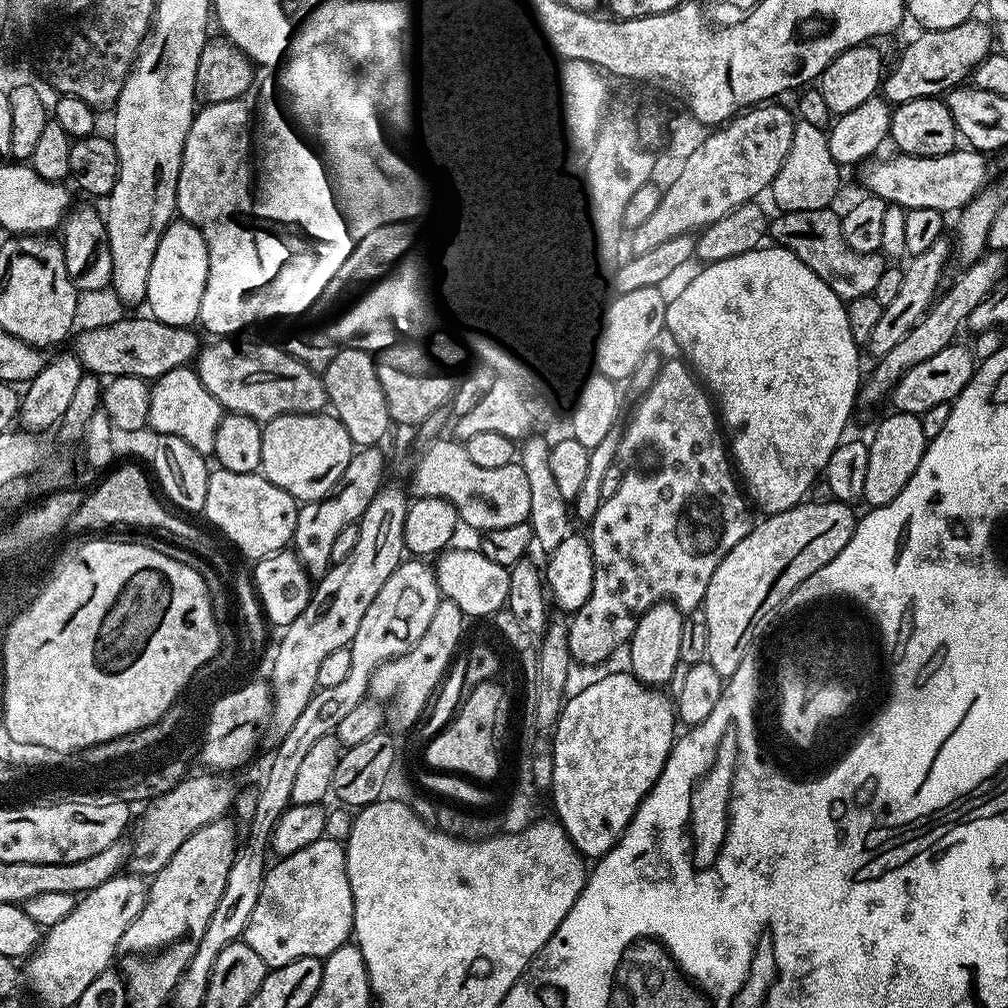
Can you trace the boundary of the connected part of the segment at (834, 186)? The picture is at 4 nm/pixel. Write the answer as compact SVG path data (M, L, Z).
M804 120L797 121L789 152L770 187L770 195L772 194L777 209L793 212L831 207L840 182L834 178L830 166L832 167L832 159L829 154L827 133L814 124Z

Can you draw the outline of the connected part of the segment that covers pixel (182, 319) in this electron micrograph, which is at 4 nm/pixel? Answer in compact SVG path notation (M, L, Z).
M173 219L158 242L158 250L154 250L154 262L150 262L146 308L151 319L179 328L195 325L200 318L207 273L208 255L202 234L190 222Z

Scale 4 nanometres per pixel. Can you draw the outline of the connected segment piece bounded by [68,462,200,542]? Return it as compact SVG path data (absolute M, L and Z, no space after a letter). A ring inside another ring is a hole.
M126 463L130 464L124 464L121 468L113 467L107 473L109 476L93 492L89 491L85 495L82 506L78 506L78 510L74 510L74 518L70 518L68 528L71 531L92 534L95 533L92 532L95 528L104 528L107 524L129 524L132 528L154 528L150 530L159 530L180 542L192 542L188 540L198 539L200 532L188 521L191 519L185 518L175 511L172 511L173 513L167 512L160 505L161 497L154 487L149 473L147 471L144 473L142 469L135 468L135 463ZM156 528L161 528L161 530Z

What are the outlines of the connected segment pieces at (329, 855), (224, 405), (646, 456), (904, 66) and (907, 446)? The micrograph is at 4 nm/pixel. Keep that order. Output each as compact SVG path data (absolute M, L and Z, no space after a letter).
M321 838L275 862L277 864L273 868L271 865L264 873L264 885L258 894L258 903L254 906L254 914L250 914L250 922L242 937L250 950L254 950L254 954L258 954L258 958L262 958L262 962L273 969L286 966L286 962L294 962L298 958L329 956L343 944L349 943L353 935L354 898L346 872L344 844L338 840Z
M216 338L196 354L194 370L225 413L237 412L267 422L286 414L323 413L329 407L324 381L276 344L236 344L232 338Z
M665 359L658 378L639 399L620 434L620 485L612 496L601 499L600 509L590 522L594 590L590 590L590 598L586 598L584 605L571 613L568 624L570 654L577 665L600 664L619 648L621 651L632 639L640 616L650 606L671 602L685 614L701 607L718 562L746 538L754 523L726 447L717 409L693 369L683 359Z
M973 18L958 26L950 26L950 30L921 31L917 40L905 46L896 65L889 72L887 69L882 80L884 99L895 106L927 96L940 98L963 85L994 48L993 29L987 23L979 24L978 21Z
M893 411L891 415L877 426L876 433L868 444L870 463L866 466L866 490L863 503L873 508L889 504L894 498L898 498L902 486L906 486L914 470L918 470L918 462L926 447L919 415L897 411Z

